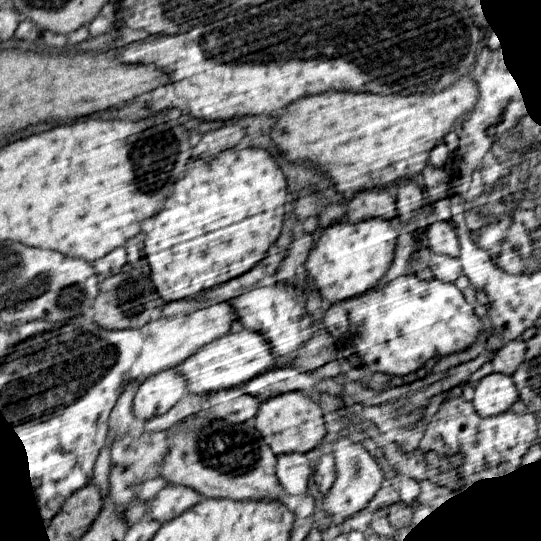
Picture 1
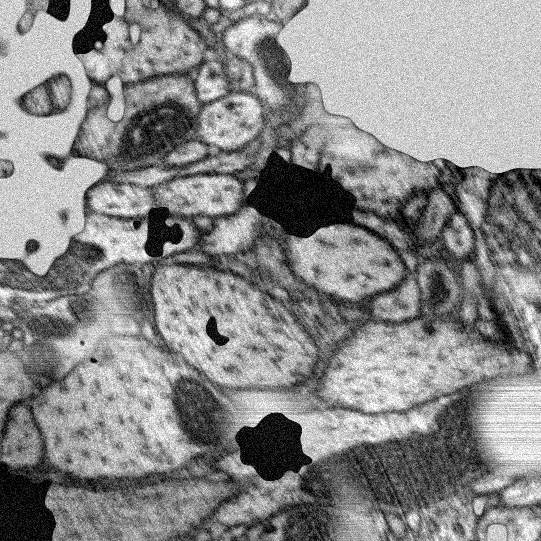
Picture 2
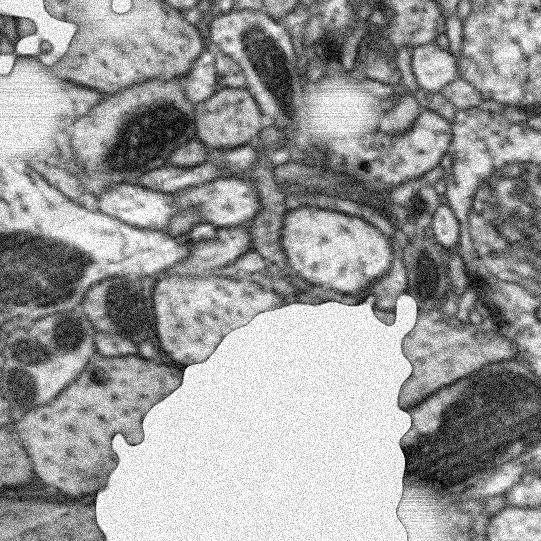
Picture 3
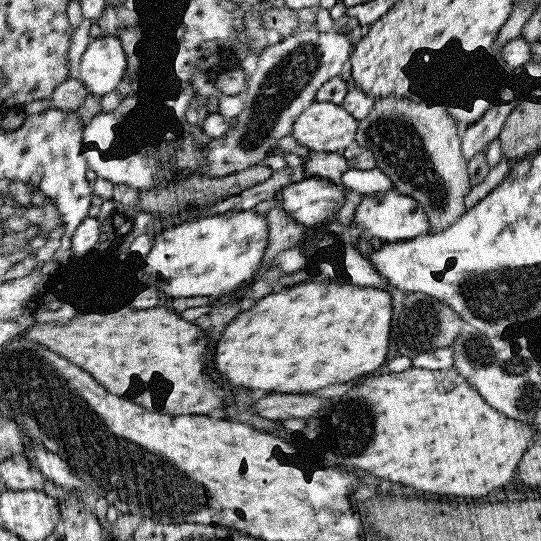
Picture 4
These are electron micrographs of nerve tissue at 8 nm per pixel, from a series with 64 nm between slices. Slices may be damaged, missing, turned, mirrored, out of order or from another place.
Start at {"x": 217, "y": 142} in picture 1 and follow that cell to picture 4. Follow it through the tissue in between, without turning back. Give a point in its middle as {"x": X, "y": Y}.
{"x": 282, "y": 407}

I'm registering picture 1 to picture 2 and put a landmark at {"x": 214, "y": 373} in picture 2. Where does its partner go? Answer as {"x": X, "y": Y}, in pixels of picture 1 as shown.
{"x": 184, "y": 190}

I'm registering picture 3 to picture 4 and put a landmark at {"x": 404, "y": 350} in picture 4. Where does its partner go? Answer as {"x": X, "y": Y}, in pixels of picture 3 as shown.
{"x": 139, "y": 338}

